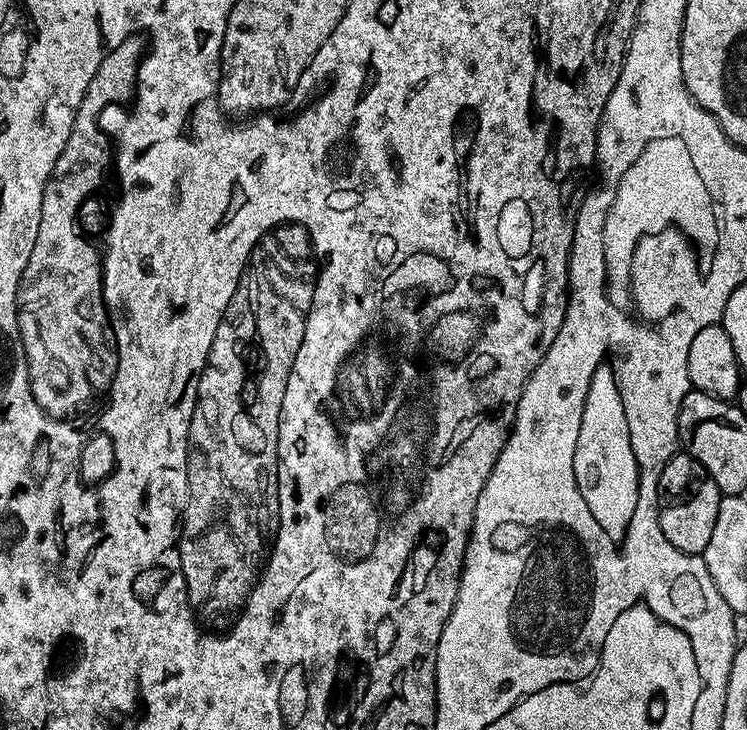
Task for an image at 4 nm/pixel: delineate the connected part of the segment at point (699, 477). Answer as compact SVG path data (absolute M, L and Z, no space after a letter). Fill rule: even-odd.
M677 452L665 466L660 480L658 493L659 520L662 532L666 540L674 549L682 550L688 555L703 555L706 546L717 521L718 506L721 504L723 493L718 490L717 483L710 478L708 471L702 465L685 452Z

